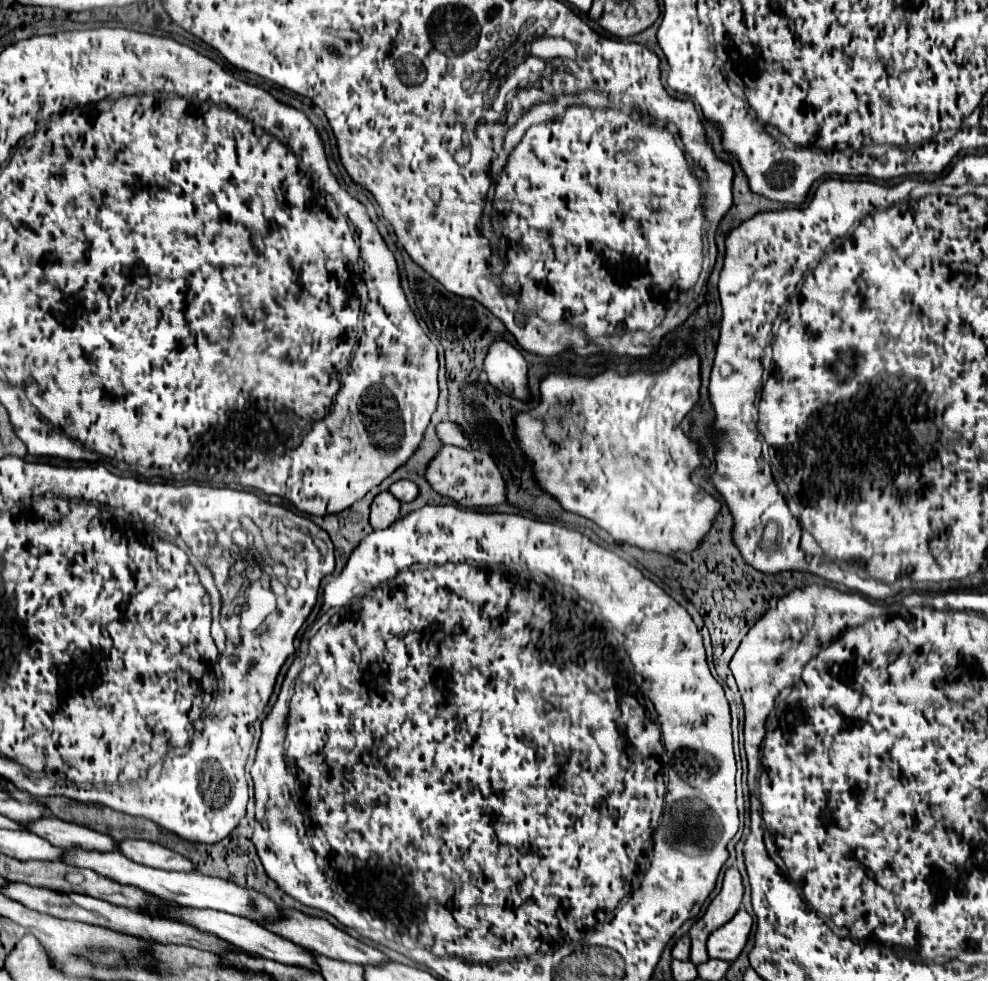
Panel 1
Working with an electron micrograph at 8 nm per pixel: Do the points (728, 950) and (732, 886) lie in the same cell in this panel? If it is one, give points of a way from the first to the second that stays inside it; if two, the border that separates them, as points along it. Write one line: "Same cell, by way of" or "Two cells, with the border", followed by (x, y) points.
Two cells, with the border (710, 959), (706, 947), (709, 936), (717, 928), (722, 928), (727, 924), (737, 914), (739, 908), (742, 907)

